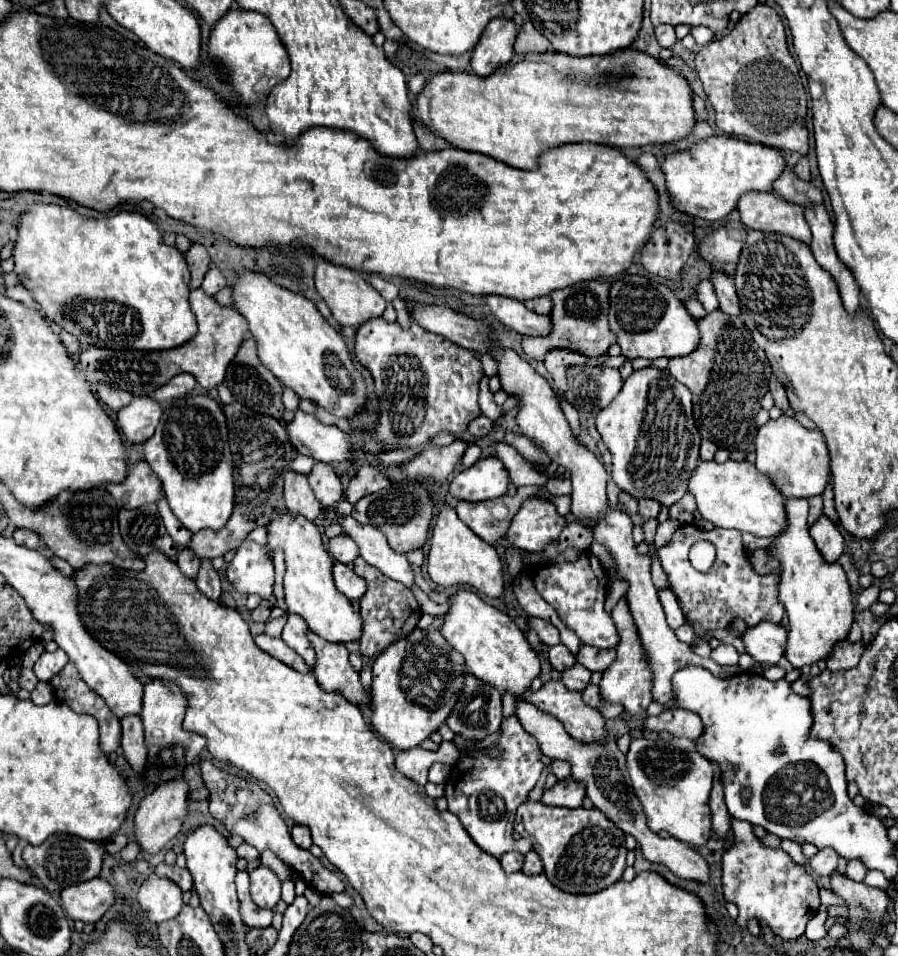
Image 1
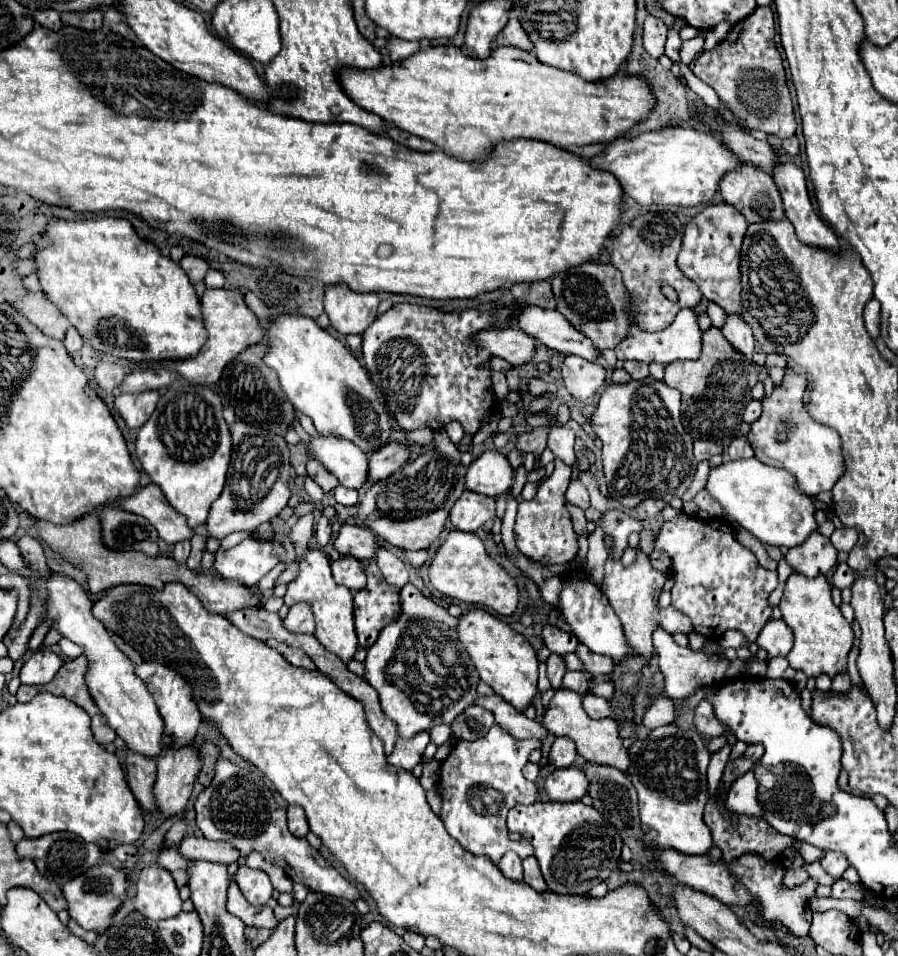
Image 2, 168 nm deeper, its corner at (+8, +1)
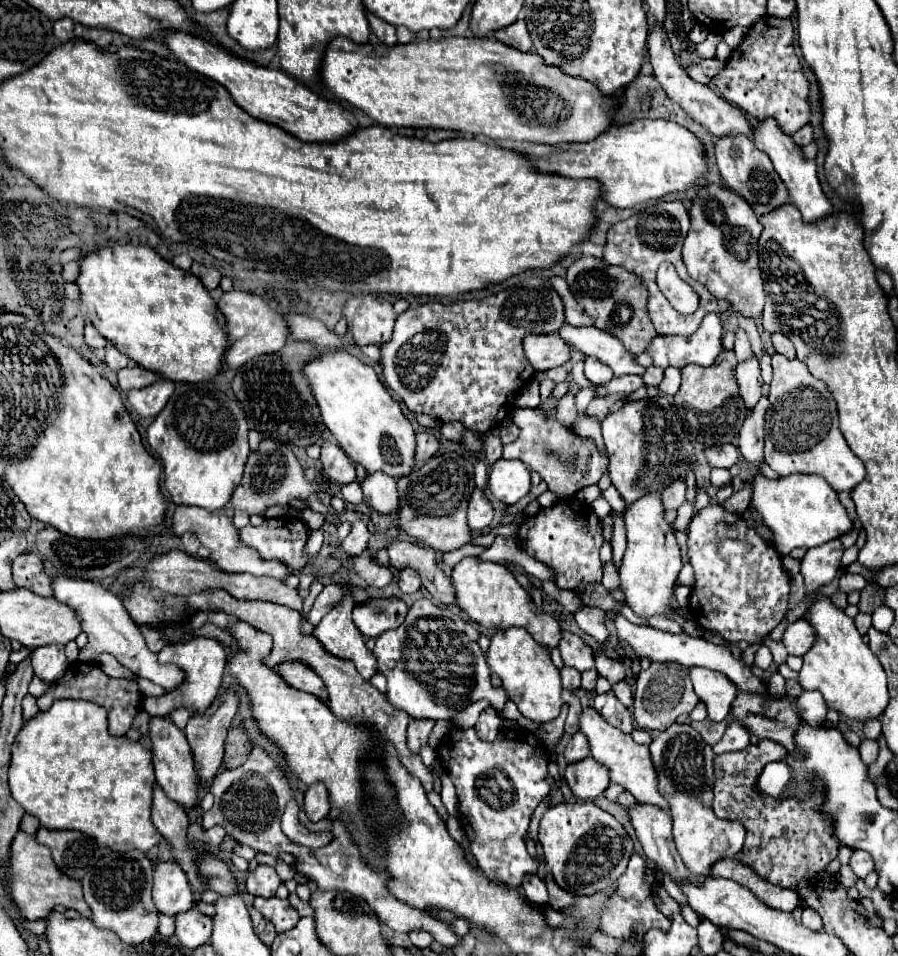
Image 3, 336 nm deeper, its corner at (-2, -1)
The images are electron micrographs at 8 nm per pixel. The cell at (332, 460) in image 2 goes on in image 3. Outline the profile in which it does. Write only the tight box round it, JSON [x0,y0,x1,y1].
[362,473,400,515]

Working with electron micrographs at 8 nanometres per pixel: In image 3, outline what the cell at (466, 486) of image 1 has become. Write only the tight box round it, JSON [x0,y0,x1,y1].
[488,459,530,505]

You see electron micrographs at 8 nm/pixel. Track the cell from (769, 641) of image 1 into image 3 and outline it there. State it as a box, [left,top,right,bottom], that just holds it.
[782,619,816,655]

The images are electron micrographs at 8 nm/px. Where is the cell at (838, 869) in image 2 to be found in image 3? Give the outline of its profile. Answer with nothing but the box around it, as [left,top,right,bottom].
[850,851,874,879]

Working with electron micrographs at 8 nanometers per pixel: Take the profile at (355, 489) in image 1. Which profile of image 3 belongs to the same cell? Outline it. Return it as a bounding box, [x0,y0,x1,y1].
[416,431,440,463]

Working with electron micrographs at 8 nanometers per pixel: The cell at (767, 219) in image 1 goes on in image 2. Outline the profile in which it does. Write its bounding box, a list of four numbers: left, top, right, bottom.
[720,165,786,223]

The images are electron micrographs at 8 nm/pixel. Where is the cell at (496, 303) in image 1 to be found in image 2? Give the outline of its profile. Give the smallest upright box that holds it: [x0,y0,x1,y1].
[516,307,600,361]

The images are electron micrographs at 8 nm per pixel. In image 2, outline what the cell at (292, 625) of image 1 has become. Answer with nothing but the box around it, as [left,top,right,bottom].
[284,603,314,635]

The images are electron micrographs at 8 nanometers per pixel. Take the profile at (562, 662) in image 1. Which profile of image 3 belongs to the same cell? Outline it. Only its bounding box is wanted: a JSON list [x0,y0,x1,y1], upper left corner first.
[562,667,580,691]

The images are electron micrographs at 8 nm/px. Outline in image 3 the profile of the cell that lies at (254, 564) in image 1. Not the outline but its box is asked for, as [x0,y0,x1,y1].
[240,517,308,571]

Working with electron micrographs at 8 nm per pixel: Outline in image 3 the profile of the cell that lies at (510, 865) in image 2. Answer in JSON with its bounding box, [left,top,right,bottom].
[522,875,548,907]

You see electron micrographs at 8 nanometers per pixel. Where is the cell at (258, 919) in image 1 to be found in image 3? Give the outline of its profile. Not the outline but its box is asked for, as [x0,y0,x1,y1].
[254,897,300,933]

